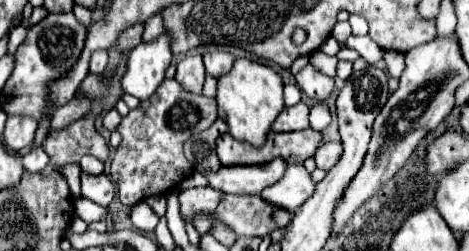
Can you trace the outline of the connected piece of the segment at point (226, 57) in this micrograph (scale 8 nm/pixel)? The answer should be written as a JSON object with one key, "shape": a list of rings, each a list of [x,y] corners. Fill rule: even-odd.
{"shape":[[[206,53],[204,55],[204,65],[206,73],[212,77],[222,77],[222,73],[230,73],[234,63],[234,57],[230,53]]]}

